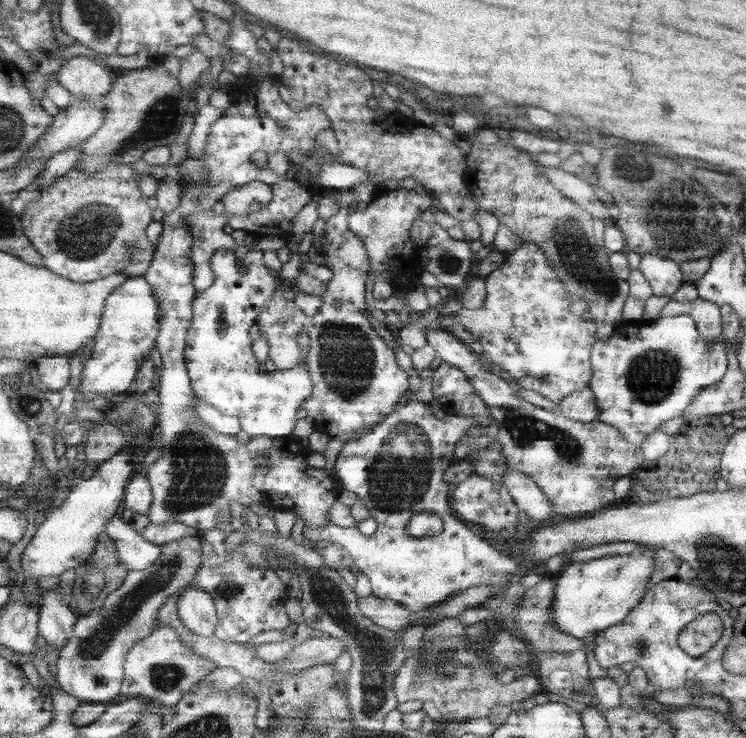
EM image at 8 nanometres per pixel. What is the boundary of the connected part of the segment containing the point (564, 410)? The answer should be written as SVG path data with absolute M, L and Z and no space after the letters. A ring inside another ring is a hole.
M588 387L565 396L557 409L564 416L583 423L596 421L600 414L593 392Z

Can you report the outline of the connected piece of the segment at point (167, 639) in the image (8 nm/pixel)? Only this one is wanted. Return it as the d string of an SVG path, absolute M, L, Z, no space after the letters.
M160 627L148 638L138 641L126 661L127 678L123 698L140 698L157 702L164 708L178 706L217 664L196 654L172 627Z

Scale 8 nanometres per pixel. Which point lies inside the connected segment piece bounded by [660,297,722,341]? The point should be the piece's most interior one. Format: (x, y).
(706, 314)

